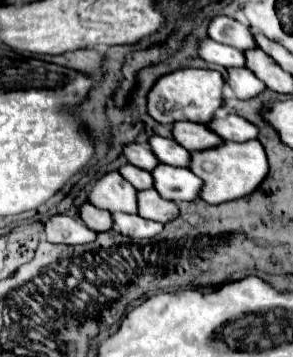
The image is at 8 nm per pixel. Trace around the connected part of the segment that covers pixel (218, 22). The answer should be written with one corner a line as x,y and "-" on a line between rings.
215,17
209,25
209,37
215,39
217,43
231,45
239,51
249,51
257,47
257,41
251,33
249,25
243,25
231,17

